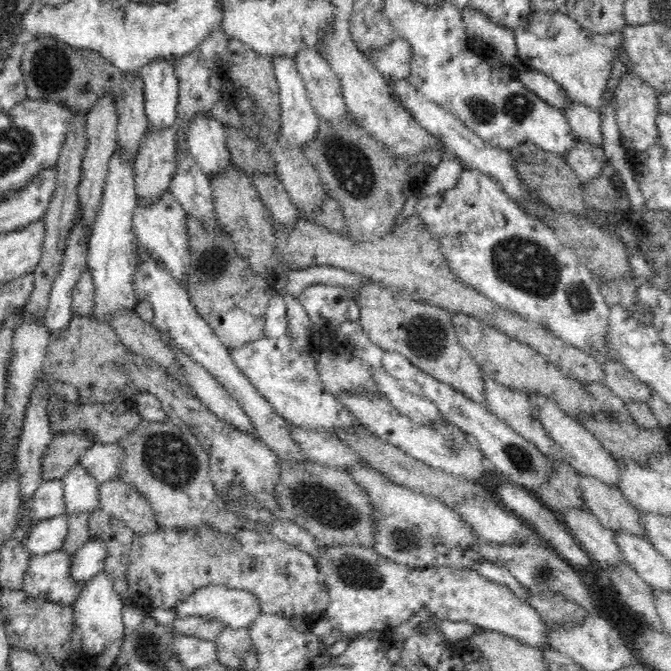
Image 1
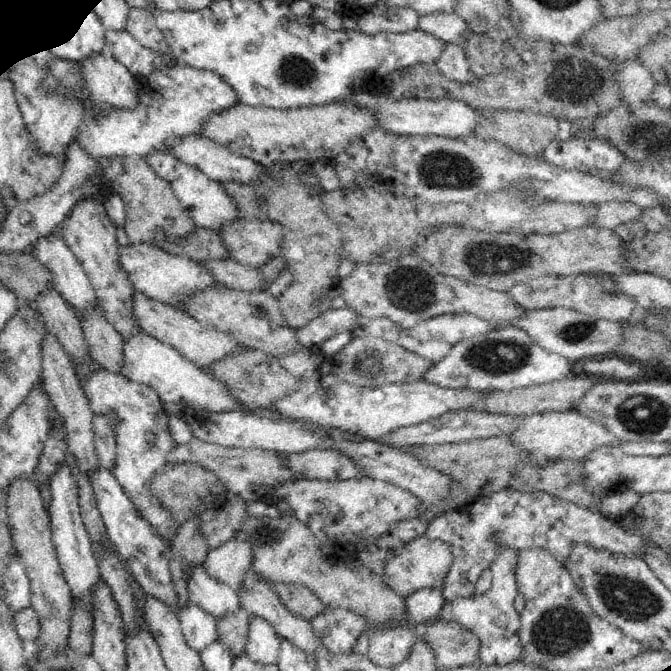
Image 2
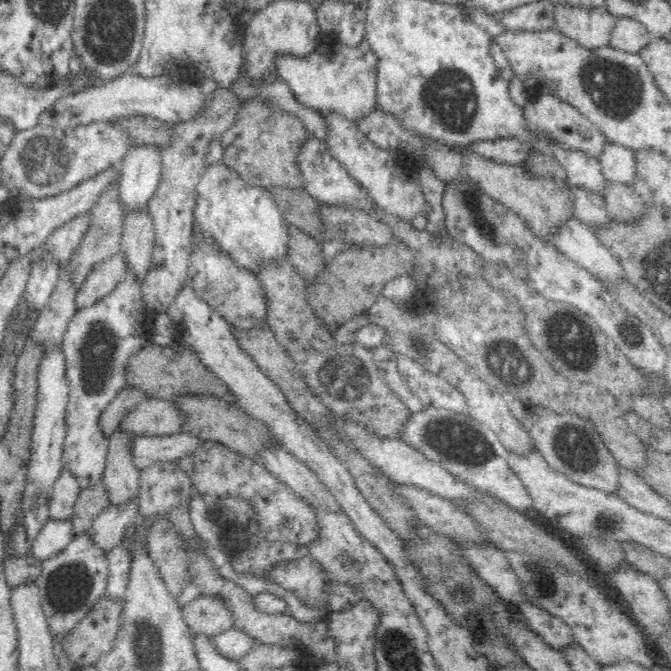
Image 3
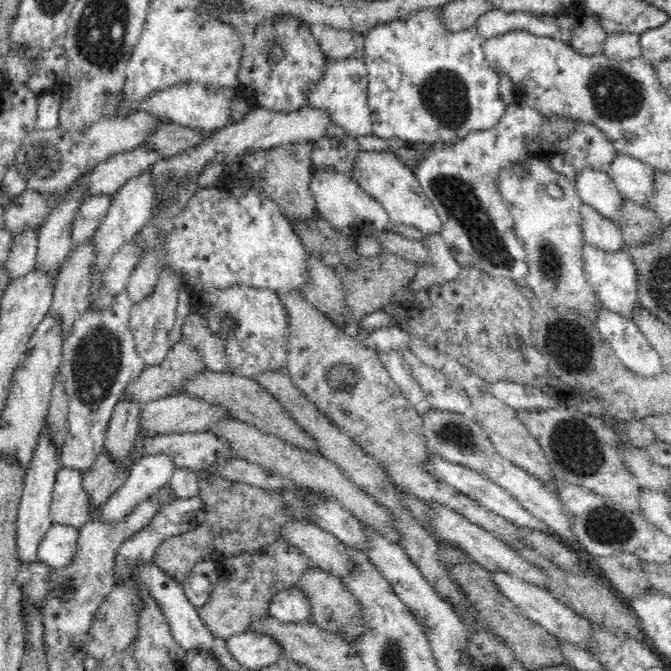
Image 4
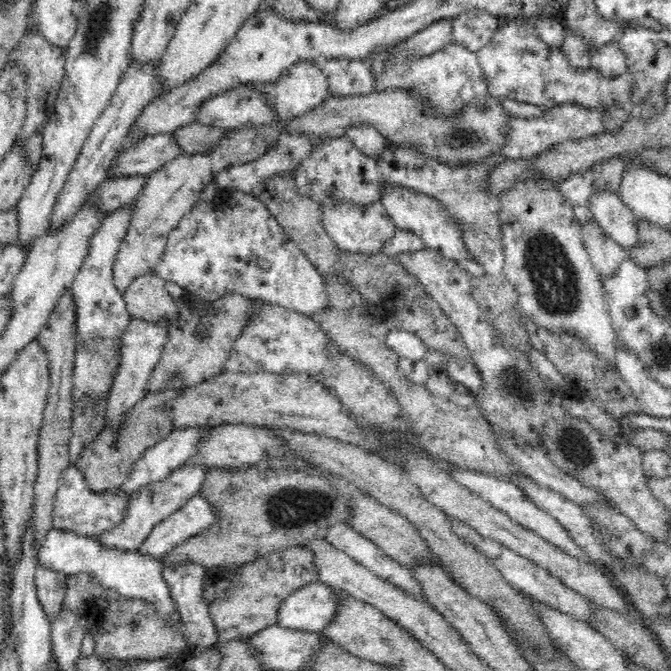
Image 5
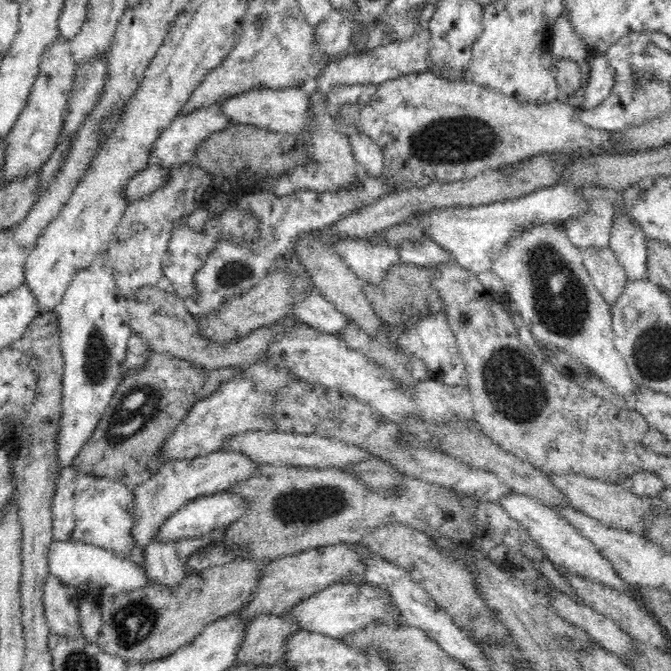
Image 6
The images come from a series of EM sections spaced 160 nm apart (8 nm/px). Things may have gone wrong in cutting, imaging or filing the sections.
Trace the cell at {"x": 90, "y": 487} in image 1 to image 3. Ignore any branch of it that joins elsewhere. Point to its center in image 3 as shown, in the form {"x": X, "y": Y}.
{"x": 101, "y": 339}

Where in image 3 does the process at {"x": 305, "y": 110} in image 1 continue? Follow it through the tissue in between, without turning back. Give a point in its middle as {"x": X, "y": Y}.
{"x": 324, "y": 179}

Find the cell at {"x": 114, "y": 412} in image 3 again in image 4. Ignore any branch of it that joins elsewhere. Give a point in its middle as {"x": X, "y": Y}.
{"x": 183, "y": 362}

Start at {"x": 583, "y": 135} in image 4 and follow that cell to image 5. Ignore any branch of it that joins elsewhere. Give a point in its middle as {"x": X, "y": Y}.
{"x": 579, "y": 188}

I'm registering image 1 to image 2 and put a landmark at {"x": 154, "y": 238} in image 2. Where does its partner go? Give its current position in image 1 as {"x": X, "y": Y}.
{"x": 243, "y": 151}

